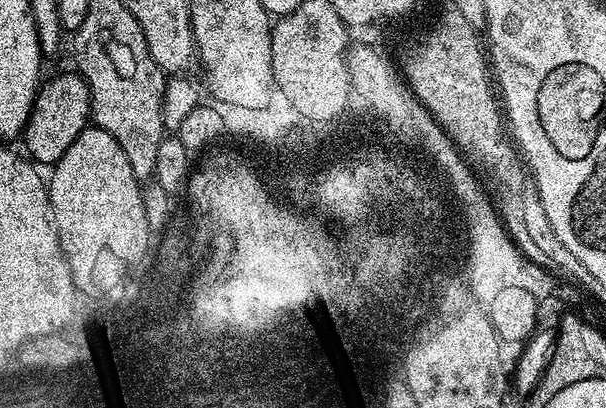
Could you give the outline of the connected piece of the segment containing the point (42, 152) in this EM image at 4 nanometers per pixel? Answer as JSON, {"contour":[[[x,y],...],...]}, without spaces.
{"contour":[[[70,69],[65,75],[54,76],[49,83],[48,80],[41,82],[36,99],[32,103],[28,123],[22,132],[25,147],[23,150],[37,164],[54,165],[60,160],[62,153],[66,153],[66,149],[70,149],[70,145],[74,145],[74,137],[78,137],[78,133],[82,133],[84,128],[89,126],[90,116],[90,89],[87,81],[75,70]]]}

